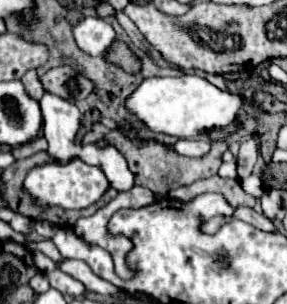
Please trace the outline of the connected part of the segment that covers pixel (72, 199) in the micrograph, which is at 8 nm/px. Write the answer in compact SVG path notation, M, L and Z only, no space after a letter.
M76 159L68 165L36 167L28 173L24 185L30 191L30 195L36 199L36 203L50 205L50 207L60 205L64 209L84 209L84 207L96 203L102 197L102 193L110 187L108 179L104 177L104 173L98 167L90 167L90 165L82 163L80 159Z

